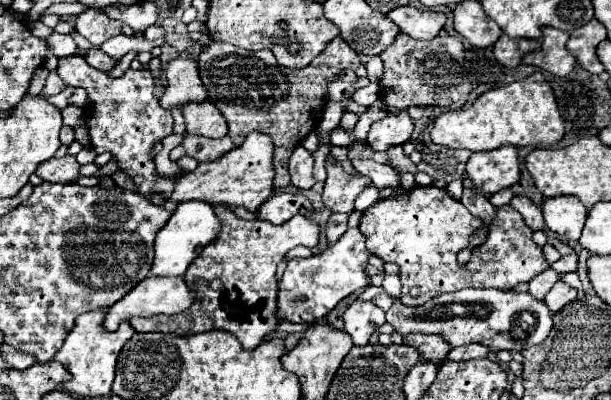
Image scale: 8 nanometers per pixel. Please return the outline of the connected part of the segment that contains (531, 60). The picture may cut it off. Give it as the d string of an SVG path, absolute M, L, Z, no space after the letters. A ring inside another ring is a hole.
M552 27L542 29L542 33L544 33L542 49L526 55L522 59L522 63L536 65L540 69L550 71L552 75L558 75L558 77L566 77L576 65L574 55L566 49L566 41L570 35L566 31L558 31Z

